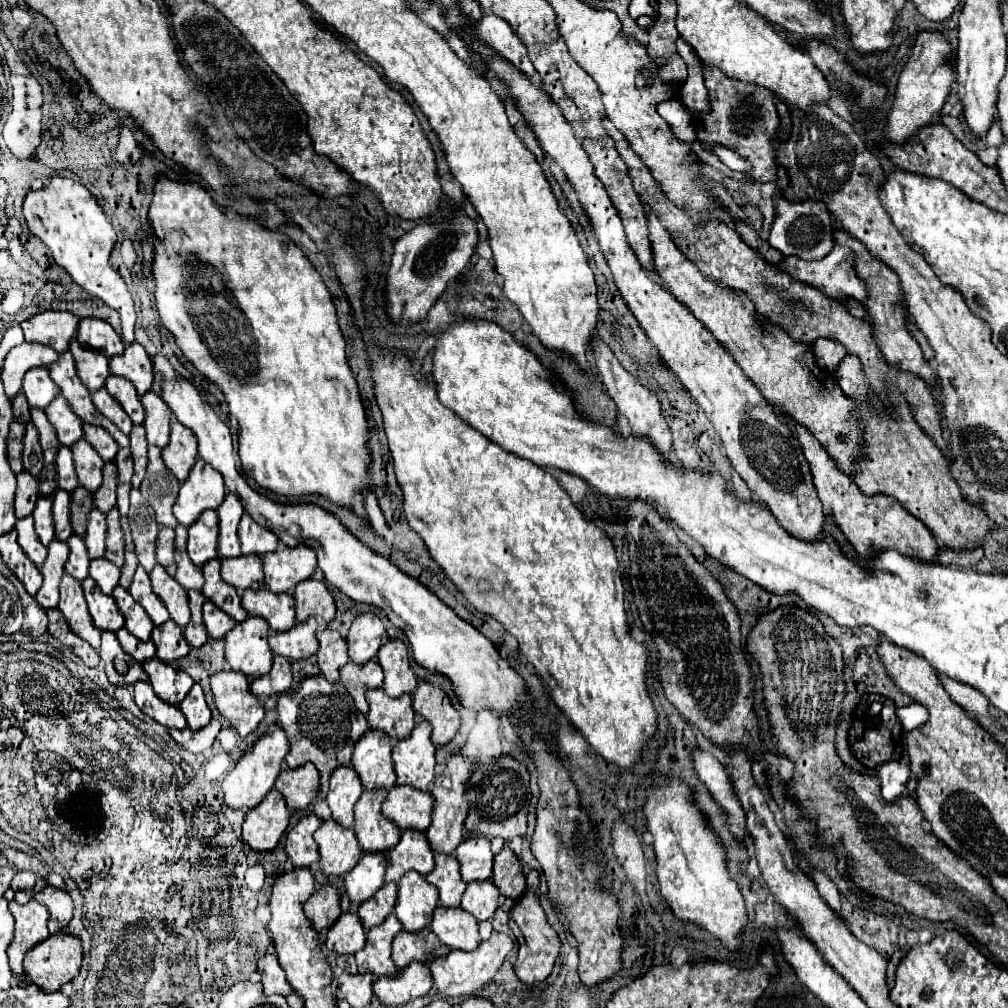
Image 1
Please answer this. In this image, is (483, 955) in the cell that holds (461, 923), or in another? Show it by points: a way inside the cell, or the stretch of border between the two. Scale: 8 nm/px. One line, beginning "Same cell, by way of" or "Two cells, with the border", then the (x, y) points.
Two cells, with the border (451, 950), (460, 949), (463, 951), (472, 951), (479, 946), (479, 943), (482, 940)

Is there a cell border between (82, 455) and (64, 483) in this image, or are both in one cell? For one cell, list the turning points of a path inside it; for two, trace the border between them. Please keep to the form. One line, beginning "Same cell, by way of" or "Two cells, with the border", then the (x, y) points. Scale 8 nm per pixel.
Two cells, with the border (70, 446), (71, 451), (73, 452), (75, 471), (77, 472), (77, 477), (80, 486)

